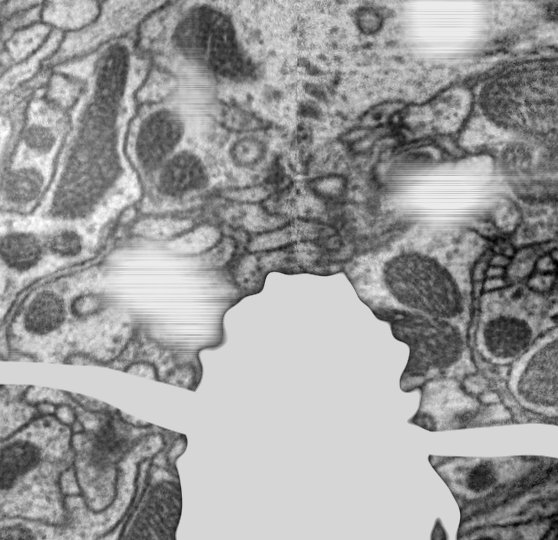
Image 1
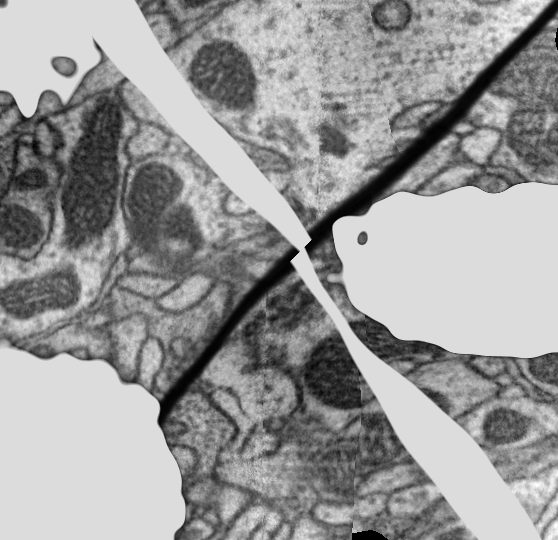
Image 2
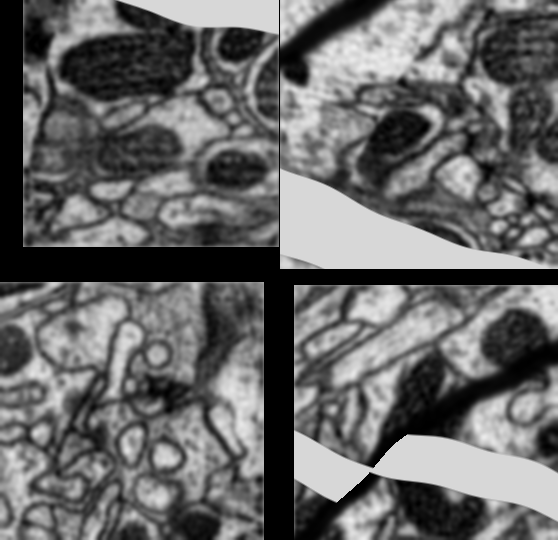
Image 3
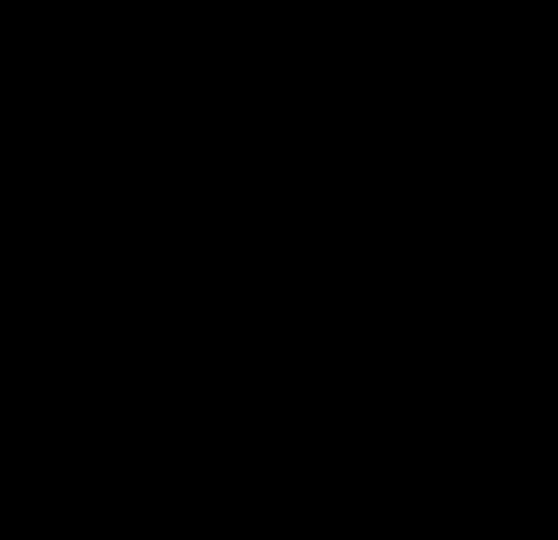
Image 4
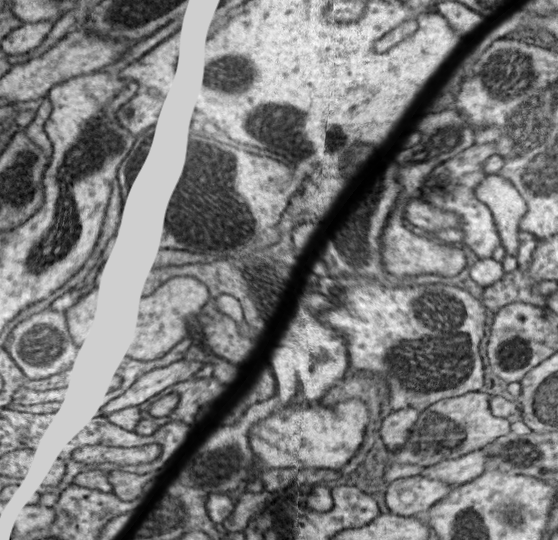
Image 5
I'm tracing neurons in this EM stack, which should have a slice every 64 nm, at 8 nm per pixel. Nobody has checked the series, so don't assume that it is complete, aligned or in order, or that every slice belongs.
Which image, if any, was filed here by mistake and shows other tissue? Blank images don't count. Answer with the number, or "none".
none

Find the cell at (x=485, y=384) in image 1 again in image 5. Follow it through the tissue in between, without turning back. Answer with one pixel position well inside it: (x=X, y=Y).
(x=502, y=409)

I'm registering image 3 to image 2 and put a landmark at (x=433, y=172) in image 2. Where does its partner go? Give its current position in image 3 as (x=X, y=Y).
(x=442, y=160)

